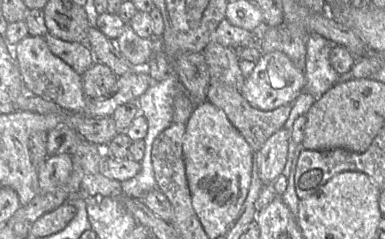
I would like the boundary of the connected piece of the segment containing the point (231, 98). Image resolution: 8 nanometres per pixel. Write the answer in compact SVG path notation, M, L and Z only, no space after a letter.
M211 77L206 100L224 111L254 153L259 152L274 133L284 128L293 106L288 104L272 111L259 110L250 105L238 90L223 82L212 82Z

